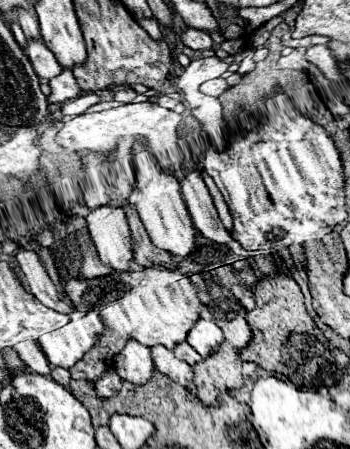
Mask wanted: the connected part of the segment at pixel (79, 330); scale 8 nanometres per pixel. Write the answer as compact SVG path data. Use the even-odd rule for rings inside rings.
M92 310L72 318L54 332L42 334L38 344L50 366L72 368L96 344L100 332L104 332L104 322L100 320L100 314Z

